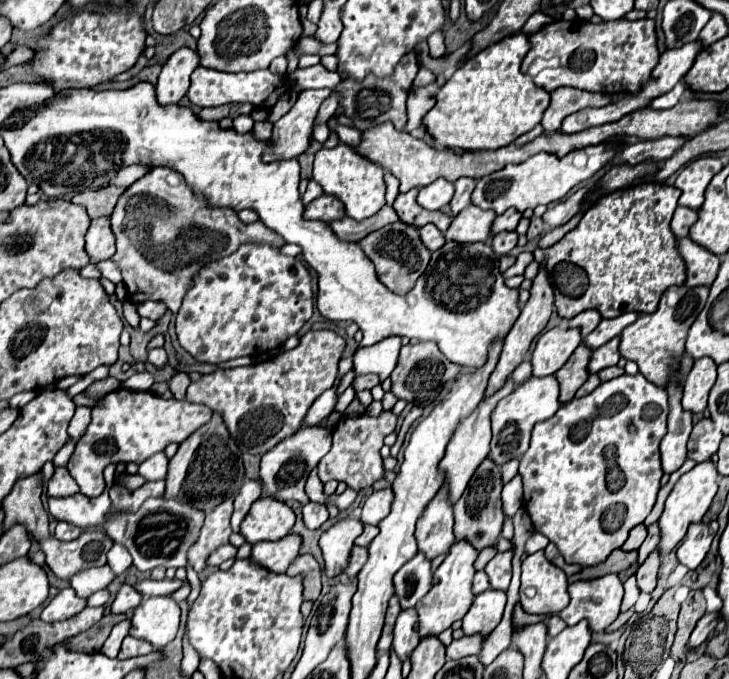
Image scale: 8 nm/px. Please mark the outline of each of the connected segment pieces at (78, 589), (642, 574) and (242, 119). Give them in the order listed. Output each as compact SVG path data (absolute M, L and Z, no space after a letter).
M101 566L101 568L89 568L73 574L73 578L69 578L69 584L79 598L89 598L91 594L107 588L113 580L115 574L111 572L111 568Z
M657 550L649 554L649 558L645 560L643 566L639 566L635 578L637 578L637 586L641 592L653 592L657 586L657 570L659 570L659 554Z
M241 115L233 120L233 128L240 134L252 130L255 121L250 115Z

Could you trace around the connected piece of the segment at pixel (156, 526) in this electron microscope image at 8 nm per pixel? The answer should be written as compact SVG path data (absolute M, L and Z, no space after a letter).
M110 464L105 468L103 475L106 488L99 498L83 498L83 494L75 494L69 498L49 498L49 512L57 520L71 522L73 526L79 526L79 528L89 528L89 526L103 528L113 542L127 548L127 552L133 558L133 566L141 572L153 570L157 566L185 568L187 580L191 586L191 592L187 598L188 610L190 610L199 595L201 581L197 572L189 566L187 552L189 552L189 546L193 546L193 542L197 542L197 534L203 526L205 512L193 510L193 506L185 506L185 502L177 502L173 498L163 498L163 496L161 498L147 498L147 502L143 502L141 508L133 514L115 512L111 508L108 491L113 483L116 466L116 464Z

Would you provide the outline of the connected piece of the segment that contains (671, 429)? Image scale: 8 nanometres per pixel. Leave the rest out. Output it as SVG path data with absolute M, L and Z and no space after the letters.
M683 384L667 386L669 392L669 420L667 434L661 440L661 468L665 474L673 474L687 460L687 438L691 434L691 414L681 408Z

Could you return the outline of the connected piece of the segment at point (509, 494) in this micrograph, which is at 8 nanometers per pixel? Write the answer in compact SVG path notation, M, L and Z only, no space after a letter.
M515 476L511 482L503 486L501 494L501 504L503 504L503 514L507 518L513 518L515 512L521 508L521 498L523 498L523 486L521 486L521 476Z

